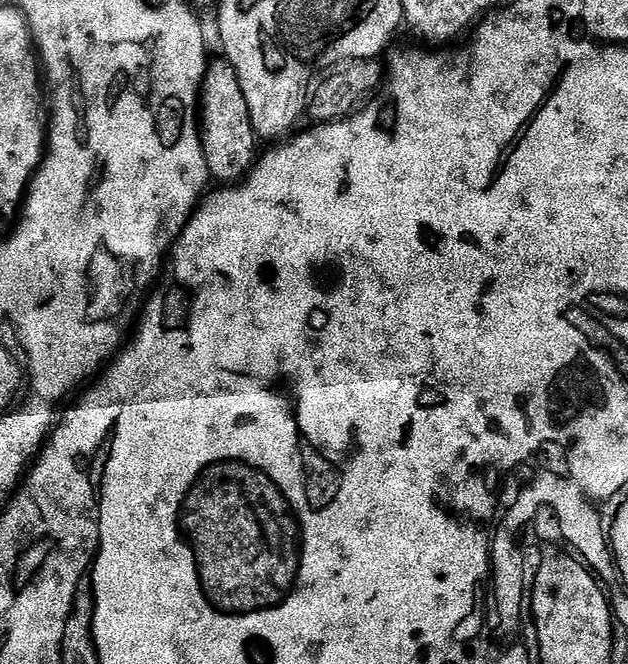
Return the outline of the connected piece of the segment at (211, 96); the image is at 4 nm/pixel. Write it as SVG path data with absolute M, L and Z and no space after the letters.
M217 58L208 65L200 87L198 127L209 177L221 180L219 183L224 186L239 185L258 159L258 137L248 116L246 94L242 94L238 74L229 60Z

